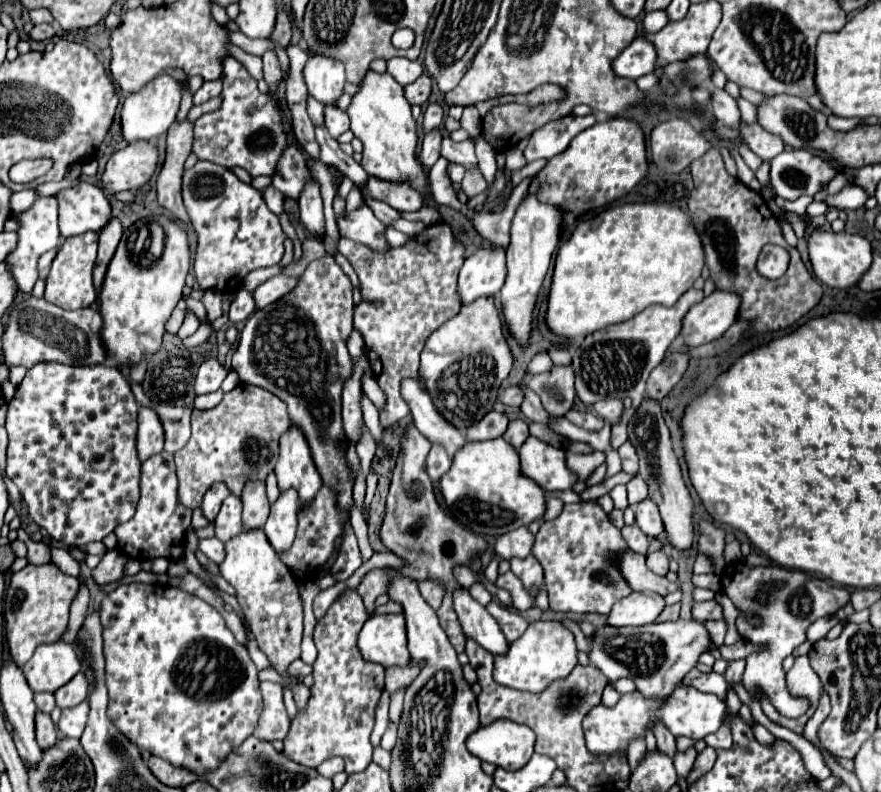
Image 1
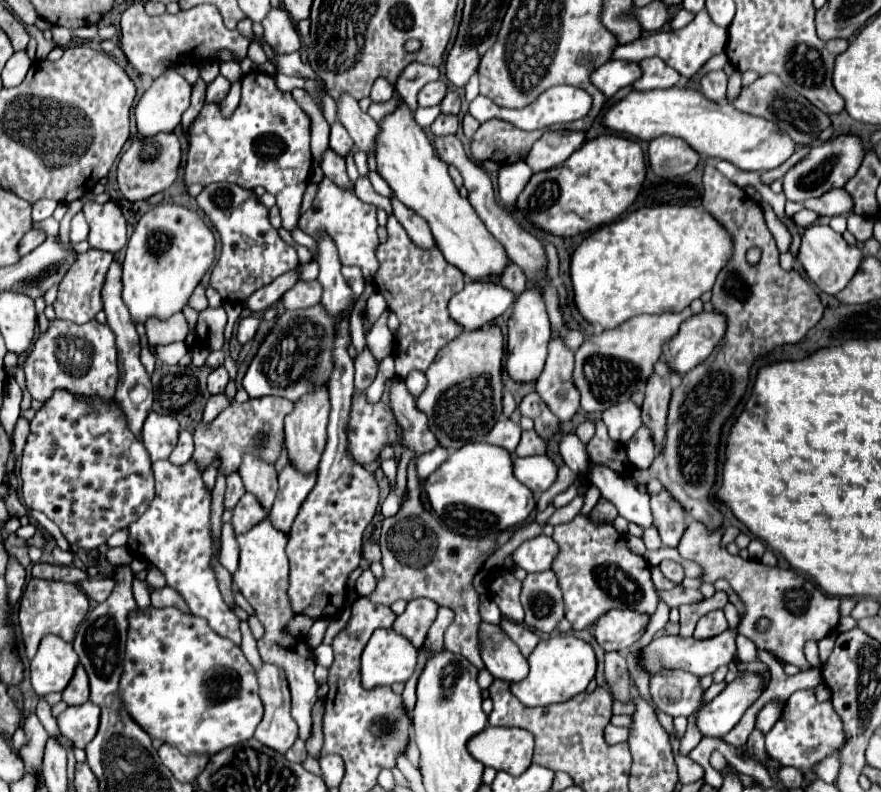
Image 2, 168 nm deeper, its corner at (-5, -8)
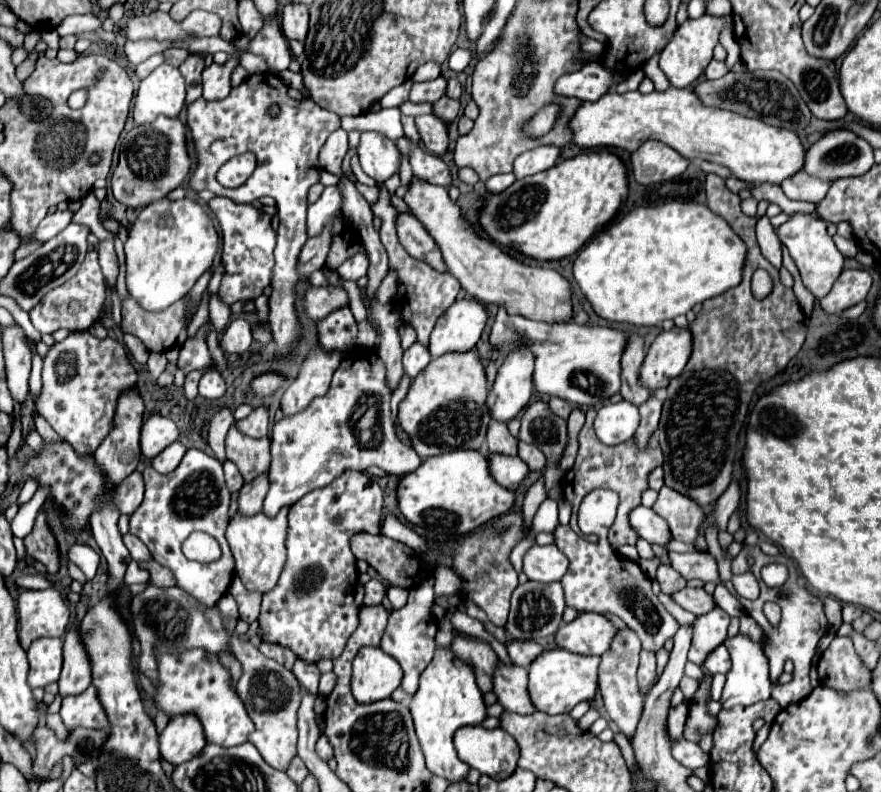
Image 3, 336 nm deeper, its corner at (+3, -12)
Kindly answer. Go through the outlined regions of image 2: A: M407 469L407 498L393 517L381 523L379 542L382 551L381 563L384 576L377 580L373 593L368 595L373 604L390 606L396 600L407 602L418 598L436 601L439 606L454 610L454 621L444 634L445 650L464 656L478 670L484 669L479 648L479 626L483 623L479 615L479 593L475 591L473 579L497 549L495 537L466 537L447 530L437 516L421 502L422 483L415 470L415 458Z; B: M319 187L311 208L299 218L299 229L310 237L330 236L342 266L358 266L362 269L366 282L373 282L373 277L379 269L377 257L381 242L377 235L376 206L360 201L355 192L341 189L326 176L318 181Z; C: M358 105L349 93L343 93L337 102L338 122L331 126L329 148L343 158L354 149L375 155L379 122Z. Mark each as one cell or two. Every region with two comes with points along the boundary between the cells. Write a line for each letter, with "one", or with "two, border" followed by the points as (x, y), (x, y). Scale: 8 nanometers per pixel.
A: one
B: one
C: two, border (338, 122), (346, 129), (355, 148)

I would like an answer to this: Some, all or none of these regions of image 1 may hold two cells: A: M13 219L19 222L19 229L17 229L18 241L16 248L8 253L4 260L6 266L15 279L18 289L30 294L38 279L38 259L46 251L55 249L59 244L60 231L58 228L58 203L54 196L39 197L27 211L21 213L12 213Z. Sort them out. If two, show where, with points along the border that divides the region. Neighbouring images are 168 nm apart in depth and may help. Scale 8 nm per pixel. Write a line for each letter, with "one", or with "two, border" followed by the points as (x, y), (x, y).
A: one

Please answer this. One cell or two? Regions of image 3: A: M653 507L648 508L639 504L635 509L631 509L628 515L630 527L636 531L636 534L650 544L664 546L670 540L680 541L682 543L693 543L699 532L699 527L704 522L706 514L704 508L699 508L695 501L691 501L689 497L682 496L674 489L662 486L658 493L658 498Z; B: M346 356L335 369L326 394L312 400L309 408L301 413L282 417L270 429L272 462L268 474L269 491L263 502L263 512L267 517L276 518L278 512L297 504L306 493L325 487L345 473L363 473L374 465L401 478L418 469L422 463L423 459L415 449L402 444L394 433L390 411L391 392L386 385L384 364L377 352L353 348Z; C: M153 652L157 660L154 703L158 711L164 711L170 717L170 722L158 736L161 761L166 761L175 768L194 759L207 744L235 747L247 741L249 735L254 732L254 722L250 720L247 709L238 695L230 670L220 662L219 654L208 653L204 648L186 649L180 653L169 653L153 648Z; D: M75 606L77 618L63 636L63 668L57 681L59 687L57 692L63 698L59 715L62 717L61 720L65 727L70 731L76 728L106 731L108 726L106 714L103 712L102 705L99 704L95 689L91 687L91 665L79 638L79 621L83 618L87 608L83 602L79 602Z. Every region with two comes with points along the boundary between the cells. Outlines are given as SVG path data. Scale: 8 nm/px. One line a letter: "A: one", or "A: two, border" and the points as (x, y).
A: two, border (650, 508), (665, 521), (671, 539)
B: one
C: two, border (170, 720), (179, 715), (192, 715), (201, 725), (202, 736), (207, 743)
D: two, border (90, 686), (77, 695), (62, 697)

